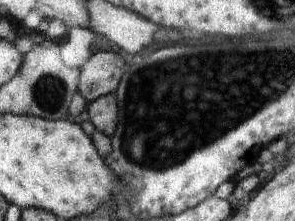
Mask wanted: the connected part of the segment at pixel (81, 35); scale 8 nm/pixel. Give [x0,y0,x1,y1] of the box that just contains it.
[59,28,95,69]

